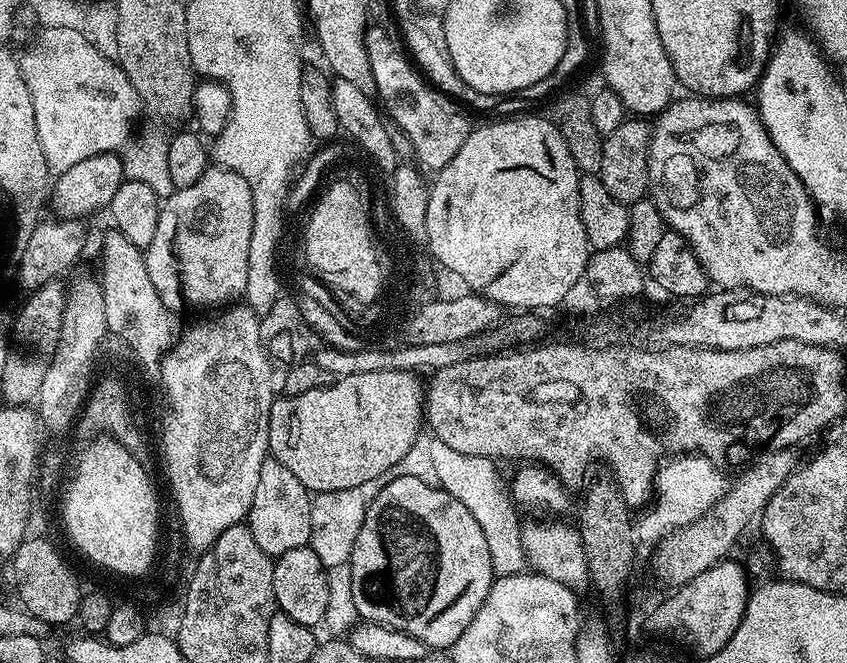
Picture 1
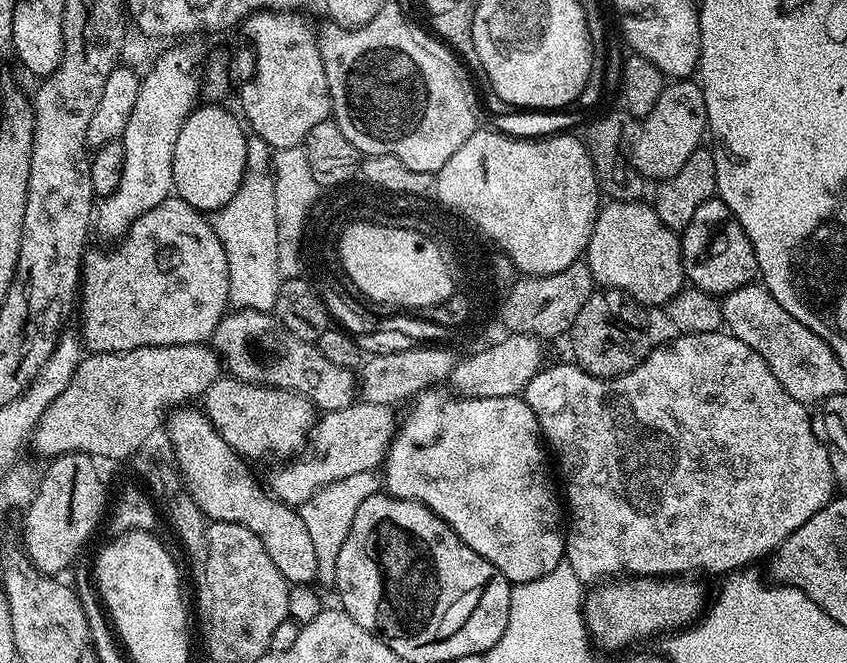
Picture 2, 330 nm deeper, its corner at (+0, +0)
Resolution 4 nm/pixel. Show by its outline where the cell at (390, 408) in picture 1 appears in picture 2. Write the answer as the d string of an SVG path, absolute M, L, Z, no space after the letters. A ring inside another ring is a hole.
M219 378L205 390L202 411L214 430L218 430L218 434L222 434L222 438L236 451L237 456L249 461L273 456L276 462L284 462L305 451L306 437L318 419L312 401L290 390L267 388L261 384L243 384L235 378L227 379Z

